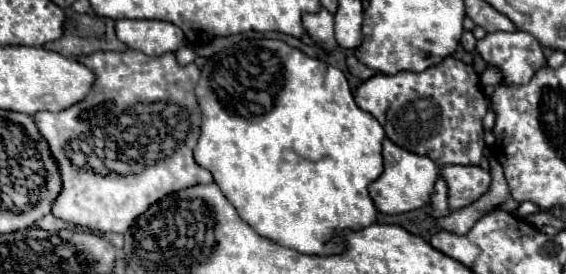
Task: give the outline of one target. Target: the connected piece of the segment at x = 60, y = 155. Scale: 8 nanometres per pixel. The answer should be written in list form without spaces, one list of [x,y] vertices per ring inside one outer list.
[[[126,49],[122,53],[98,51],[94,55],[80,57],[78,61],[96,73],[96,83],[88,97],[60,113],[40,111],[34,115],[42,137],[48,141],[50,151],[60,165],[62,193],[52,203],[52,215],[102,233],[126,233],[130,223],[134,223],[134,219],[138,219],[138,215],[142,215],[142,211],[152,207],[158,199],[174,191],[214,181],[212,173],[200,167],[192,155],[202,127],[202,111],[194,95],[200,69],[194,63],[180,65],[174,53],[154,59],[134,49]]]

